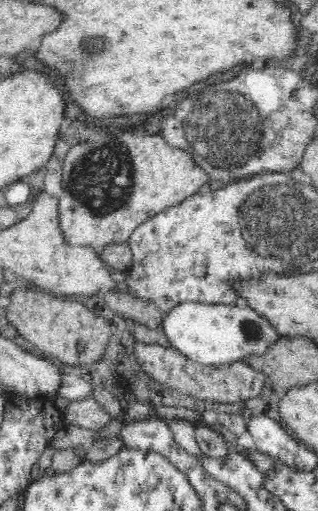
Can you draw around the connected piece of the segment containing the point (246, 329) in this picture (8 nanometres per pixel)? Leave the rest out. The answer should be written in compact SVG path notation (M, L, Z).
M179 302L162 313L160 327L171 346L200 364L226 364L237 359L245 360L247 354L262 352L278 337L269 323L255 311L234 304Z

